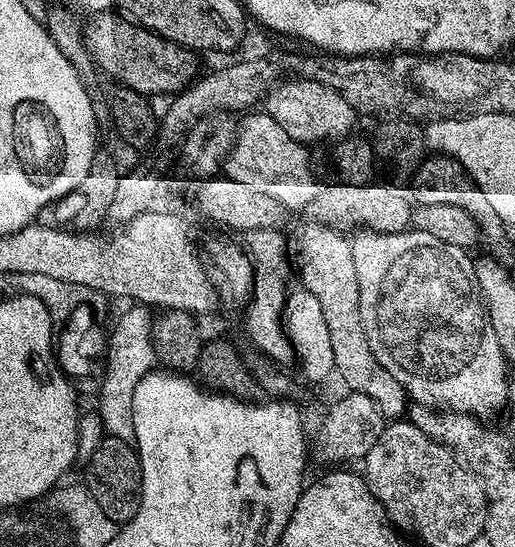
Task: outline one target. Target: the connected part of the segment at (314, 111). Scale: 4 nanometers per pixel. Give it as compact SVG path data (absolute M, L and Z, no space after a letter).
M288 76L285 82L279 82L267 91L262 106L271 118L278 120L283 130L294 136L294 140L305 144L324 142L327 138L339 140L349 137L355 131L352 129L356 126L358 112L337 97L334 88L303 76Z

